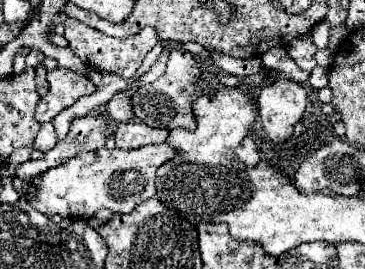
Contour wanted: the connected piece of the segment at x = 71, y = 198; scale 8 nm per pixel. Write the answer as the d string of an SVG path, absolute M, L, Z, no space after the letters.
M168 143L148 145L132 151L120 149L100 149L94 153L80 153L80 157L70 159L68 163L34 177L38 187L38 197L30 199L30 205L46 215L60 217L92 217L98 209L110 209L112 213L130 213L136 205L156 195L154 175L164 161L176 157L176 149Z

